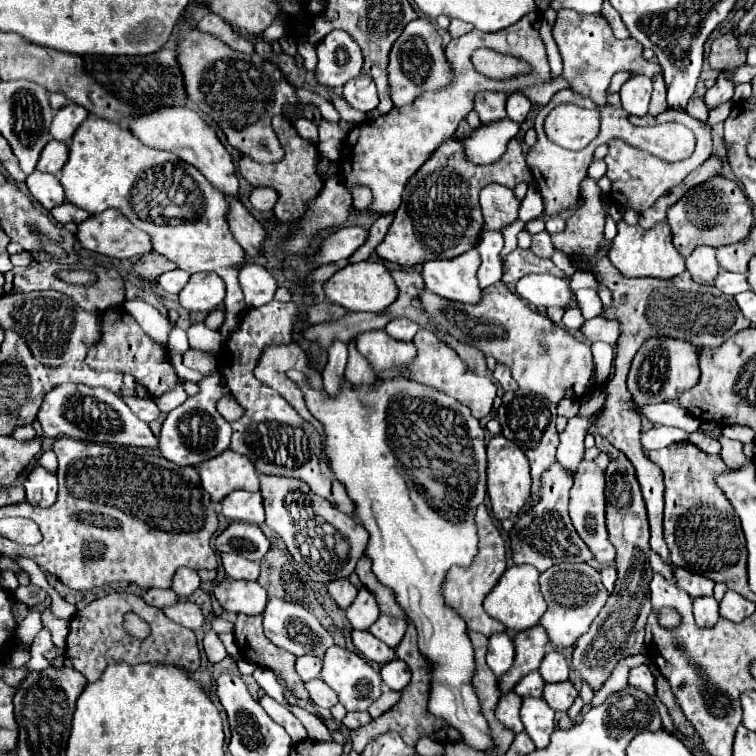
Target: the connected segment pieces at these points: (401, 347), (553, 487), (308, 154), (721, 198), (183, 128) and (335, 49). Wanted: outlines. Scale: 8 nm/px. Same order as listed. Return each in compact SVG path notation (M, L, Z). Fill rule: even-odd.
M371 330L357 336L357 350L369 360L375 372L409 366L417 356L413 342L399 342L385 330Z
M557 462L545 472L543 488L541 488L541 502L529 510L529 514L521 516L517 524L511 530L511 550L515 564L531 564L537 570L547 570L553 564L563 562L589 562L593 558L593 552L589 546L579 538L575 532L567 506L569 506L569 490L573 480Z
M275 116L273 118L273 130L281 140L281 146L285 150L285 158L277 164L259 164L259 162L251 160L249 156L241 156L239 172L253 186L273 186L275 190L279 190L279 200L277 200L273 212L281 222L289 224L289 222L299 220L305 214L307 200L315 198L323 188L323 180L321 180L321 176L317 176L319 150L315 148L315 144L303 140L297 134L297 130L293 128L293 122L285 116Z
M719 174L691 188L677 204L673 204L667 212L667 222L673 230L673 244L683 256L689 256L701 244L719 248L725 244L741 242L753 226L753 214L751 214L751 204L743 194L743 190L727 176Z
M163 106L153 114L135 116L129 120L129 130L147 146L175 152L181 160L195 166L217 190L223 194L237 194L239 180L235 176L235 166L231 154L223 148L215 132L203 122L203 118L185 106Z
M333 30L331 34L327 34L319 44L317 44L317 68L315 68L315 78L319 84L329 86L329 88L337 88L337 86L345 86L345 82L349 82L351 78L361 74L363 68L363 54L361 48L357 46L357 42L343 30Z

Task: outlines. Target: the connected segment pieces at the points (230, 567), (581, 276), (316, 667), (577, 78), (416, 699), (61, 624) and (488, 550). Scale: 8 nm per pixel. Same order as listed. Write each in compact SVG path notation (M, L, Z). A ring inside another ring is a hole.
M221 554L221 562L229 578L257 580L259 576L259 562L249 562L237 554Z
M583 270L583 272L577 272L571 276L571 288L589 288L589 286L597 288L597 280L591 272Z
M301 656L297 658L297 674L303 682L309 682L313 678L319 678L323 668L323 660L317 656Z
M559 10L553 24L555 42L563 56L563 78L571 82L571 90L593 98L597 106L607 104L607 88L615 72L627 70L631 74L645 74L653 78L661 72L661 66L641 56L643 46L635 38L617 40L609 22L601 14L579 14L575 10Z
M409 624L407 632L405 632L405 638L401 640L401 644L397 646L395 650L397 658L401 658L403 662L407 662L409 666L409 672L411 672L411 682L403 688L401 692L401 700L391 708L387 710L387 714L381 714L379 718L371 720L369 724L357 728L357 730L351 730L351 742L353 742L353 750L361 752L369 738L375 738L377 734L383 734L383 732L397 732L409 746L415 746L415 742L423 736L439 742L439 744L453 744L453 742L459 742L461 736L451 728L451 726L445 726L445 722L441 722L439 718L433 718L425 706L427 706L427 698L429 698L429 674L425 672L425 658L421 658L421 652L417 650L417 630L413 624Z
M50 606L42 612L41 616L42 624L49 629L54 645L59 648L65 648L70 630L69 621L56 617L52 613Z
M481 504L481 510L477 510L477 526L479 526L479 538L481 538L481 542L479 542L479 554L473 560L473 566L469 570L463 570L463 568L449 570L449 578L445 580L445 600L449 602L449 606L453 606L453 610L457 610L465 618L469 630L475 630L475 632L491 636L491 634L507 630L501 622L493 620L483 610L485 596L495 588L495 584L499 582L501 574L507 568L507 562L505 562L505 542L503 542L499 530L495 528L493 520L489 518L489 514L487 514L487 510L485 510L483 504Z

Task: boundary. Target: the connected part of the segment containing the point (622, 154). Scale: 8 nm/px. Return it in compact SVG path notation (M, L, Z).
M665 110L663 114L659 116L631 116L631 122L635 126L653 126L653 124L661 124L661 122L681 122L685 124L687 128L691 130L697 130L697 146L695 146L695 152L687 158L687 160L681 160L681 162L661 162L659 158L643 152L643 150L637 150L629 144L623 144L621 140L613 140L609 142L609 154L605 158L607 162L607 176L612 182L611 193L609 197L614 203L622 207L624 210L633 209L642 213L651 208L655 204L655 200L659 196L663 196L667 190L671 190L673 186L681 184L683 178L693 172L697 166L701 166L709 156L711 156L711 130L709 128L703 128L703 122L701 120L695 120L691 118L687 112L683 110Z

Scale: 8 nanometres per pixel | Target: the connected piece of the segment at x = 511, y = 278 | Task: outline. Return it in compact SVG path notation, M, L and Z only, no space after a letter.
M515 248L511 254L505 256L503 260L503 282L505 284L515 284L517 278L531 274L531 272L549 272L555 276L563 276L563 272L551 260L539 258L531 250Z

